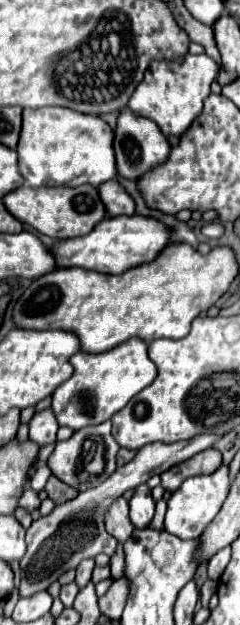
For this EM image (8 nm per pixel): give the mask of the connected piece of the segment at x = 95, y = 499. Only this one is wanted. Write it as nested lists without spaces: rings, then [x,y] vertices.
[[[200,434],[198,438],[192,438],[190,442],[176,442],[176,444],[146,444],[142,450],[136,452],[136,456],[116,468],[114,474],[102,486],[90,488],[80,492],[76,498],[58,504],[48,516],[40,516],[32,522],[32,526],[26,530],[26,546],[28,552],[20,560],[20,576],[18,576],[18,594],[30,596],[38,590],[46,590],[52,582],[56,582],[64,572],[74,570],[82,560],[96,558],[98,554],[112,556],[116,550],[116,538],[106,532],[104,516],[108,508],[130,488],[138,488],[154,474],[162,474],[168,468],[184,462],[186,458],[192,458],[196,452],[202,452],[206,448],[212,448],[214,442],[218,442],[222,436],[218,434]]]

